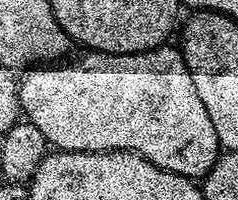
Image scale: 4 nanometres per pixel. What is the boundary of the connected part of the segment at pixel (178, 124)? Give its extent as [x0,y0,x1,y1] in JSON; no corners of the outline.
[18,47,222,178]

